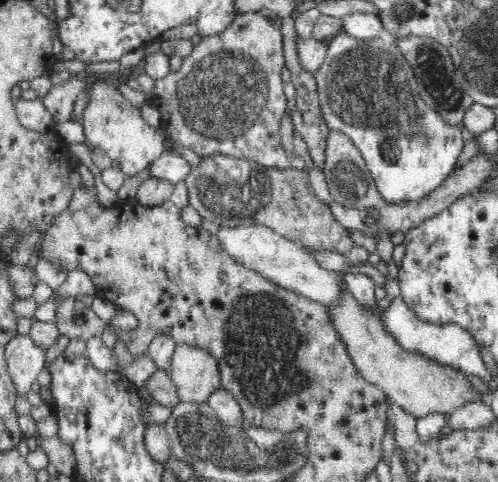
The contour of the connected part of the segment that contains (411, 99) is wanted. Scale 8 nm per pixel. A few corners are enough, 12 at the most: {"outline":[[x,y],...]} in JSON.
{"outline":[[342,32],[314,74],[323,119],[382,204],[451,174],[466,135],[396,44]]}

